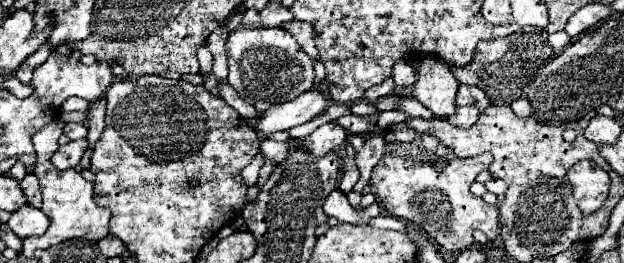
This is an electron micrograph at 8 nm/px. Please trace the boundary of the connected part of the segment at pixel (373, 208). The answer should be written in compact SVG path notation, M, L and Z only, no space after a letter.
M336 189L334 193L330 193L324 201L324 213L328 217L336 217L342 223L352 223L352 225L366 225L372 217L378 217L382 213L382 207L378 203L372 203L368 207L368 213L358 213L346 199L346 195Z

